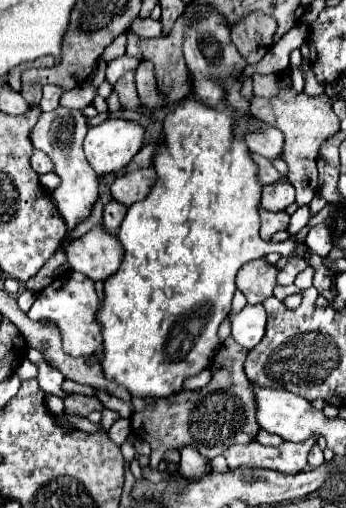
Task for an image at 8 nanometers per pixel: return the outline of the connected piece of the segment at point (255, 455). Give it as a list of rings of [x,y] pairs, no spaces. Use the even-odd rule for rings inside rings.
[[[308,439],[304,443],[288,443],[284,441],[280,447],[266,447],[260,443],[250,445],[232,445],[224,451],[230,469],[238,469],[240,465],[256,465],[264,469],[272,469],[284,475],[300,473],[308,467],[306,455],[316,439]]]

